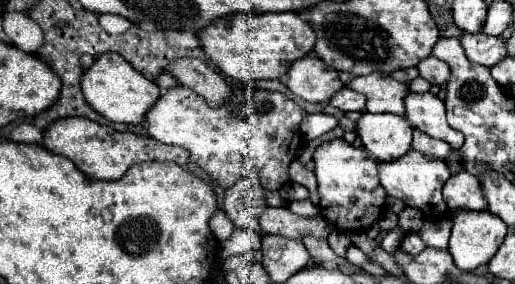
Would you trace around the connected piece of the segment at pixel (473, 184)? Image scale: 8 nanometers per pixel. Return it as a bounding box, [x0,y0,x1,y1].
[443,171,487,211]

